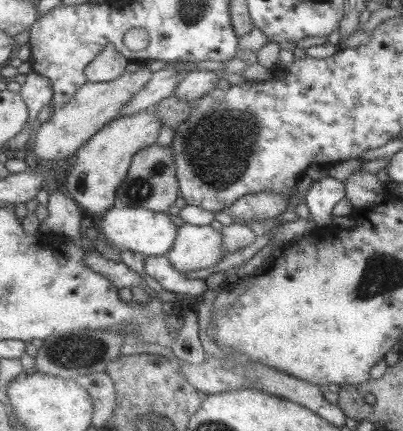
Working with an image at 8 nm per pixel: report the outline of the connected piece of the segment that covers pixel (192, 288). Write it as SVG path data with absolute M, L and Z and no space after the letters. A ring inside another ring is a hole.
M166 254L144 256L143 274L153 277L166 291L179 293L188 297L197 297L206 290L203 279L187 280L185 274L175 271Z

